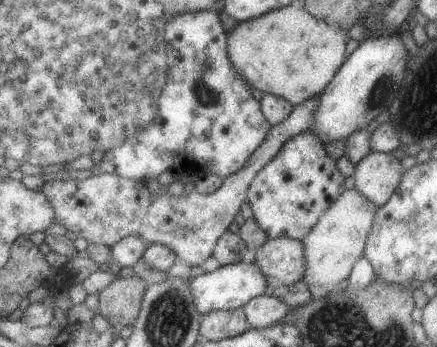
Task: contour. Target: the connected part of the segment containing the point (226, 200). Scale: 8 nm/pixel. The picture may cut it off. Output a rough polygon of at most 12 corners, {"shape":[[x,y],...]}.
{"shape":[[319,95],[292,107],[216,193],[111,173],[49,177],[56,223],[111,248],[139,235],[199,269]]}

